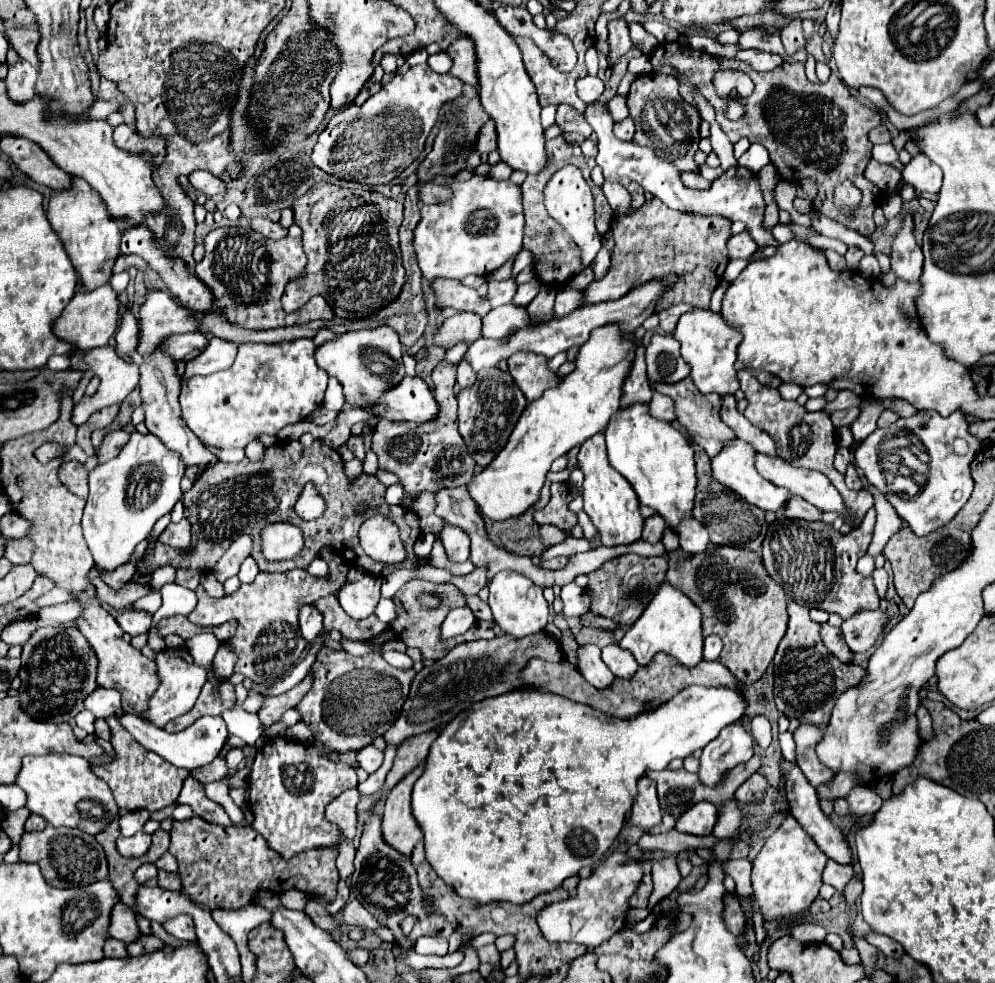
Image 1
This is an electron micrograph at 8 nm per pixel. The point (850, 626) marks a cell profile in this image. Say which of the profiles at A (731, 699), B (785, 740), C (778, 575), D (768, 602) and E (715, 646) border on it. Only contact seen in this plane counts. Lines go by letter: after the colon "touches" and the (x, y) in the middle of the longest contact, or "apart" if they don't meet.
A: apart
B: apart
C: touches (860, 610)
D: apart
E: apart

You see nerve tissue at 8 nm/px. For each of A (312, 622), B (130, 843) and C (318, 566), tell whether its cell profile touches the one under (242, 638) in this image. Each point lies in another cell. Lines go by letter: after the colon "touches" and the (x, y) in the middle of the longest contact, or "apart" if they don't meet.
A: touches (298, 620)
B: apart
C: touches (320, 576)

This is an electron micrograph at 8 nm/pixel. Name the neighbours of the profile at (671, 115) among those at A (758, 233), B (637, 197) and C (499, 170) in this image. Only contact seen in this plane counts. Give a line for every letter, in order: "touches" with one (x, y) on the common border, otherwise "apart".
A: touches (656, 155)
B: apart
C: apart

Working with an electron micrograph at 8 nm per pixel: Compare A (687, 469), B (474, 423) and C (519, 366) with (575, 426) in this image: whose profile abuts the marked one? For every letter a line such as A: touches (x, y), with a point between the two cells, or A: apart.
A: touches (610, 418)
B: touches (508, 436)
C: touches (545, 390)

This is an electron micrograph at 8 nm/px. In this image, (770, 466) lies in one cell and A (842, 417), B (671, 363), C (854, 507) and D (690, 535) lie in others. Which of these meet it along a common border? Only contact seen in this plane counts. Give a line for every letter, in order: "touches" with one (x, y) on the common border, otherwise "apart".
A: apart
B: apart
C: touches (823, 474)
D: apart

